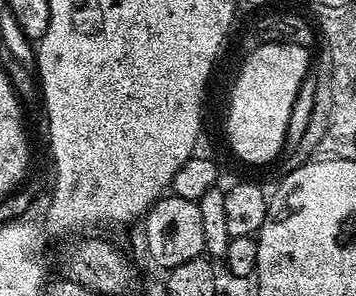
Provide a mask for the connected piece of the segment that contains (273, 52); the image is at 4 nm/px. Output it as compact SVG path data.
M264 43L253 51L247 52L243 56L244 64L240 67L240 72L236 75L236 80L232 83L232 96L228 99L228 143L232 146L232 151L244 163L268 163L280 150L285 150L285 139L287 137L287 126L290 120L290 111L294 106L294 99L298 95L299 89L302 88L303 81L310 75L310 67L308 69L309 48L302 45L284 44L284 43Z

